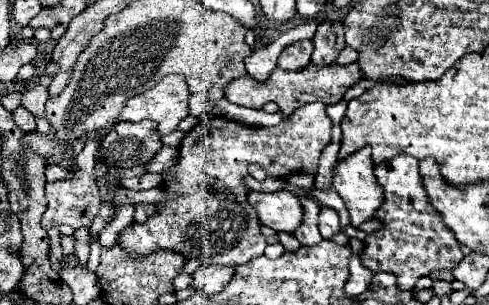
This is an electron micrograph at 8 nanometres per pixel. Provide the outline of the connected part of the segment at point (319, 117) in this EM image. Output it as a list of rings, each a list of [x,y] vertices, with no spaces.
[[[322,102],[298,108],[288,122],[282,122],[272,128],[252,128],[226,118],[212,118],[196,124],[180,144],[178,164],[168,170],[176,178],[176,182],[164,184],[170,192],[178,192],[180,196],[176,200],[158,204],[158,214],[148,218],[146,224],[132,224],[126,230],[122,230],[118,236],[118,244],[132,258],[140,258],[156,250],[174,250],[180,252],[186,260],[206,256],[210,264],[222,266],[240,266],[256,256],[262,256],[266,248],[266,238],[260,234],[260,220],[256,218],[256,212],[252,210],[252,206],[248,206],[246,200],[248,188],[244,186],[244,176],[248,174],[248,166],[258,164],[272,178],[284,178],[296,172],[316,174],[320,154],[330,144],[330,132],[332,122],[326,114],[326,104]]]

